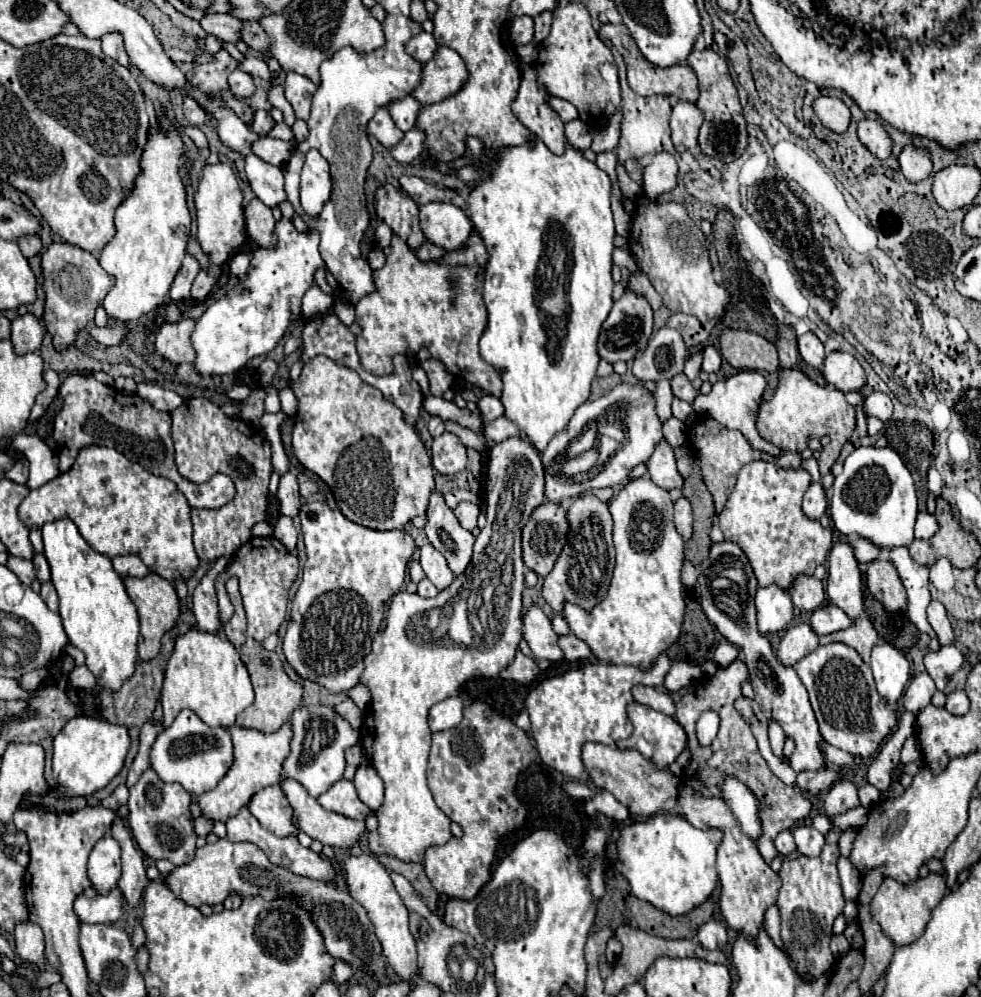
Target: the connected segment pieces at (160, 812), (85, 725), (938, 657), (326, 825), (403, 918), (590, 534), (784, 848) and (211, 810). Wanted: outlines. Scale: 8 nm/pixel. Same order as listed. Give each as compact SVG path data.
M146 770L140 780L130 788L128 798L128 824L140 846L140 850L152 860L166 858L172 864L186 864L194 858L196 850L196 832L194 818L190 814L192 796L184 790L182 784L164 784L154 770Z
M76 716L54 738L52 768L60 784L60 792L66 796L90 796L104 788L124 766L130 750L130 734L124 724L112 724L102 718Z
M954 644L942 646L936 652L926 652L926 656L924 656L926 672L932 676L932 680L936 682L936 688L940 692L946 690L946 680L962 666L962 662L964 662L964 656Z
M282 776L280 780L280 788L290 804L290 810L292 810L292 822L298 826L298 830L306 832L312 840L320 840L322 844L330 844L334 848L348 848L350 844L354 844L356 840L360 840L360 836L364 834L364 822L354 822L346 816L340 816L340 814L334 814L334 812L328 812L324 810L318 800L314 796L308 794L308 790L294 782L292 778L286 778Z
M362 854L362 856L348 858L346 864L344 864L344 870L346 870L346 882L348 882L350 896L366 908L368 918L374 924L376 938L382 944L382 954L386 956L388 964L396 970L396 974L400 978L404 978L404 980L414 978L418 974L416 940L408 930L408 910L402 902L402 898L398 896L390 876L382 868L382 864L376 862L376 858L372 854Z
M580 496L568 508L570 518L570 538L556 560L552 572L544 578L542 596L552 606L554 612L564 612L564 604L572 602L586 612L600 604L612 580L614 570L614 544L612 544L612 516L608 504L600 502L596 496Z
M790 830L780 832L780 834L778 834L778 838L774 840L774 846L776 846L776 850L778 850L782 856L790 854L792 850L796 850L796 842L794 842L792 832L790 832Z
M288 720L276 734L264 734L254 728L242 728L238 724L232 724L228 728L234 744L234 764L226 772L226 776L218 782L216 788L204 792L198 796L198 804L202 808L202 814L212 820L222 820L238 814L242 806L250 802L250 794L256 794L264 786L278 784L282 774L282 762L290 754L290 742L292 742L292 722Z

